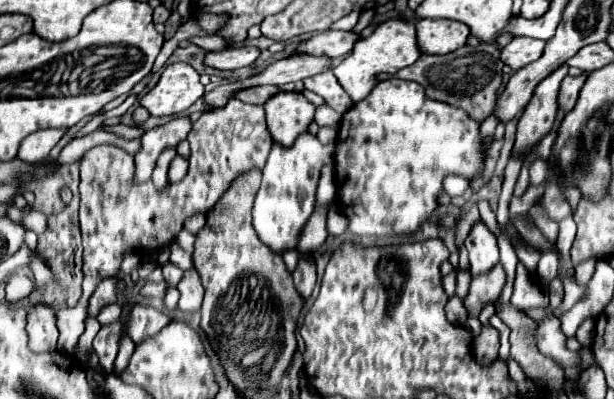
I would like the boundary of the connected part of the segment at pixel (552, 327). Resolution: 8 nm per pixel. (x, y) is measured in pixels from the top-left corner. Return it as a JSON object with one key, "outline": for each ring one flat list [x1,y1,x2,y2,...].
{"outline":[[551,315,537,321,535,339,537,339,539,351,553,357,557,363,561,363,563,369,565,369,565,375,569,379,577,377,577,371,573,371,573,359,577,359,577,353,565,349,565,339,567,337,563,335,559,321,553,321]]}

